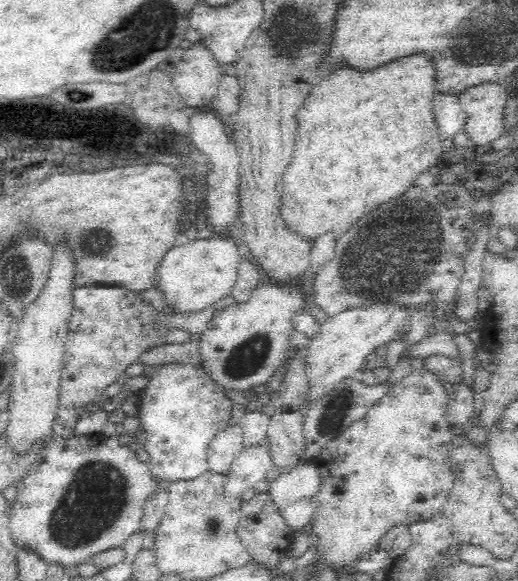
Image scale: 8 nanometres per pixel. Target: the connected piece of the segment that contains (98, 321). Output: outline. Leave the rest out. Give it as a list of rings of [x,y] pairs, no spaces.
[[[98,285],[72,290],[72,310],[68,314],[68,333],[62,358],[60,406],[56,418],[56,437],[75,436],[77,411],[104,396],[106,386],[125,374],[126,368],[146,348],[164,344],[167,330],[153,324],[156,310],[129,290]]]

